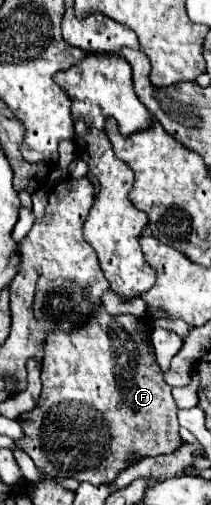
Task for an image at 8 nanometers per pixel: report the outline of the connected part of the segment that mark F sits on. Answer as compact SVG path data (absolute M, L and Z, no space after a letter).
M98 309L82 329L76 329L74 333L50 333L46 339L42 393L38 405L18 417L24 439L16 441L16 447L26 453L30 451L32 461L44 475L74 477L80 483L88 481L92 485L102 485L126 469L132 457L142 459L174 453L178 445L182 445L176 413L178 407L172 399L172 387L164 381L156 357L142 337L142 329L136 325L136 317L114 317L104 309Z

